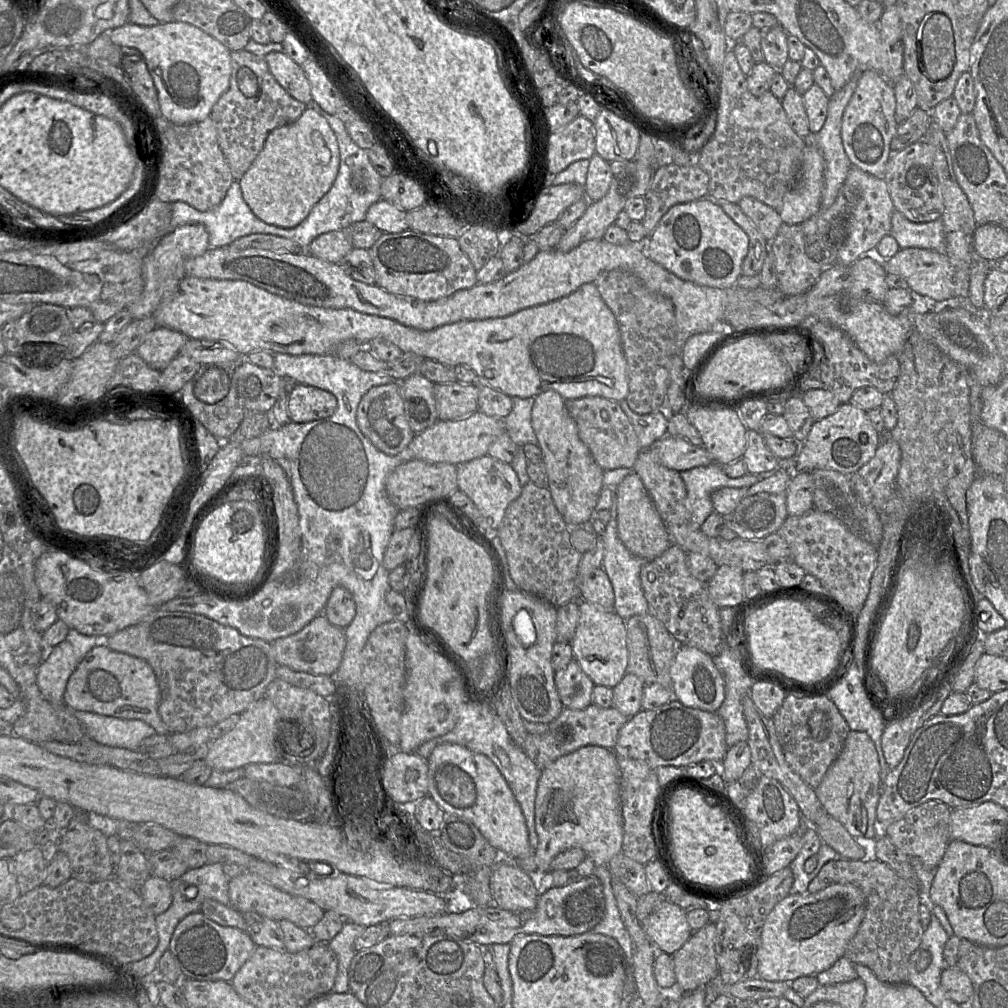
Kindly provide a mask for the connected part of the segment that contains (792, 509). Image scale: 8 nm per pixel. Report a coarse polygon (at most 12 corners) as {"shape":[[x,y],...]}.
{"shape":[[794,472],[786,488],[788,516],[813,509],[811,472]]}

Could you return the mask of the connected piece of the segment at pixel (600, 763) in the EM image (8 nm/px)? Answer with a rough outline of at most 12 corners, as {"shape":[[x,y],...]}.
{"shape":[[586,745],[542,768],[537,875],[579,847],[621,852],[621,771]]}

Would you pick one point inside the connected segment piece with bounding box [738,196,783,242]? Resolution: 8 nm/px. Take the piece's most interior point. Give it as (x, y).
(767, 220)

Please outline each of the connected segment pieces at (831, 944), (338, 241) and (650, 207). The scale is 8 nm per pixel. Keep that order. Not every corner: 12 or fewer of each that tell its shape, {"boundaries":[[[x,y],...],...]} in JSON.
{"boundaries":[[[863,892],[789,894],[762,927],[757,975],[792,982],[845,955]],[[347,232],[319,235],[306,252],[337,264],[353,248]],[[699,165],[655,169],[641,221],[650,237],[674,205],[708,195]]]}

